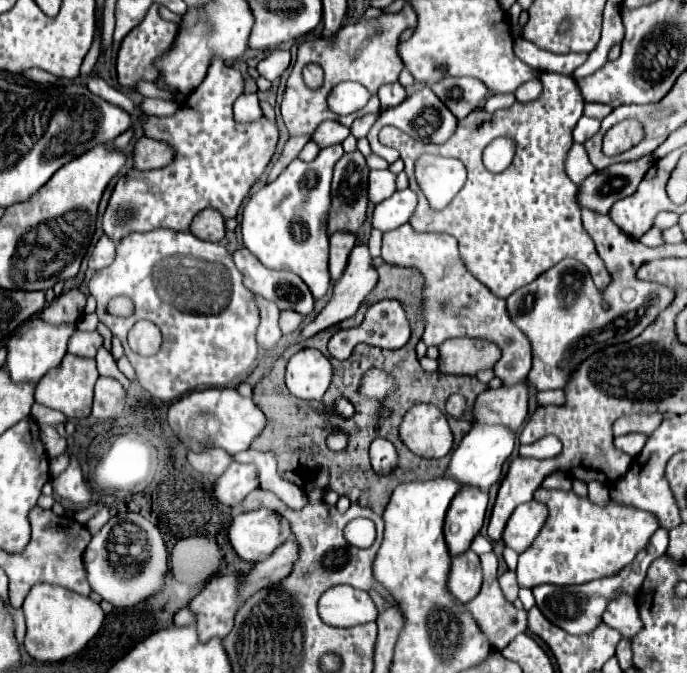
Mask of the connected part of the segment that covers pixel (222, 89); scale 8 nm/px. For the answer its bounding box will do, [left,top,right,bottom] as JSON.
[86,56,280,242]

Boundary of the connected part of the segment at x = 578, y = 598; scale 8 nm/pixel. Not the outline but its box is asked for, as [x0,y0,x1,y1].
[534,528,668,634]

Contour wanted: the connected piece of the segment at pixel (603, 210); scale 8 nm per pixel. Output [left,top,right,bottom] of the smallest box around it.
[578,156,654,214]

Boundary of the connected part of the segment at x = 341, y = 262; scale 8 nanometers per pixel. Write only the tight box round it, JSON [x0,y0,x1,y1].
[330,232,356,282]

